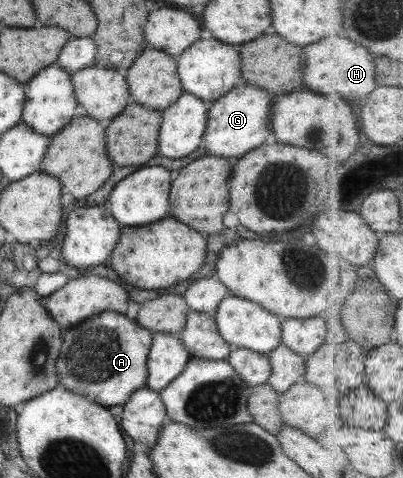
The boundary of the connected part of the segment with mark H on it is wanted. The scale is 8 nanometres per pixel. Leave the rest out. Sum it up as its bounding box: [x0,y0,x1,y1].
[303,37,378,97]

